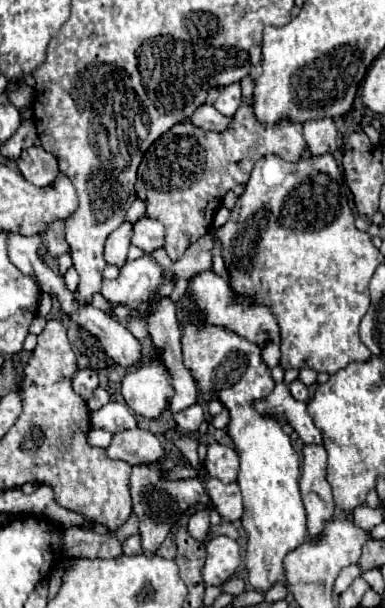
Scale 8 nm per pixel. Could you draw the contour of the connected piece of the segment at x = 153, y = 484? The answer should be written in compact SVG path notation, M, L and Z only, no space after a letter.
M137 464L131 468L129 476L129 492L133 500L133 514L139 518L139 538L145 556L153 556L161 542L171 532L171 520L179 518L187 508L195 504L203 504L211 508L209 494L197 478L189 480L169 480L155 464Z

